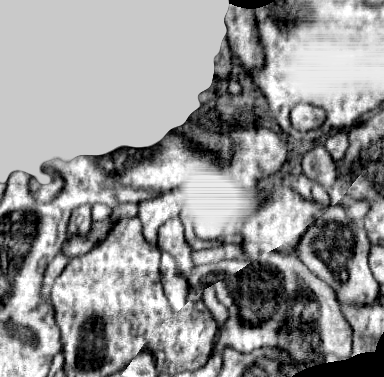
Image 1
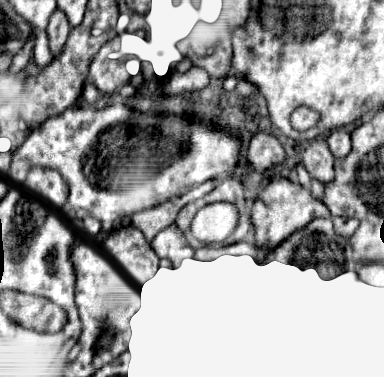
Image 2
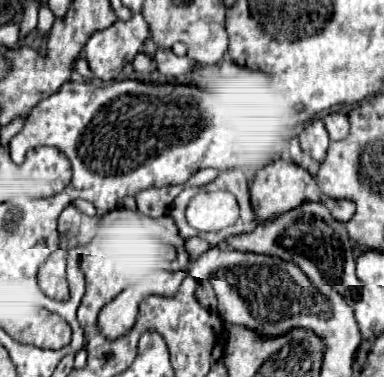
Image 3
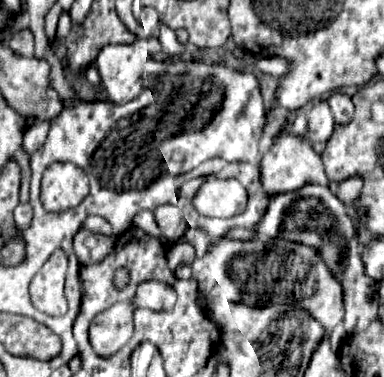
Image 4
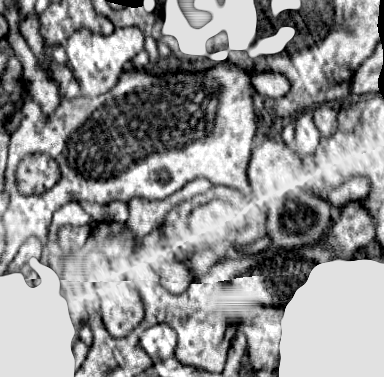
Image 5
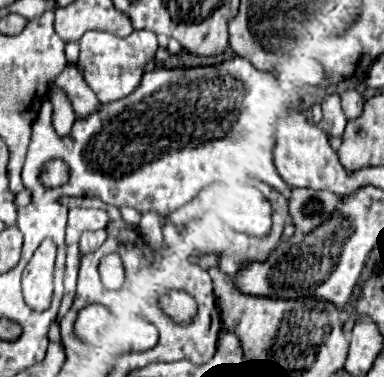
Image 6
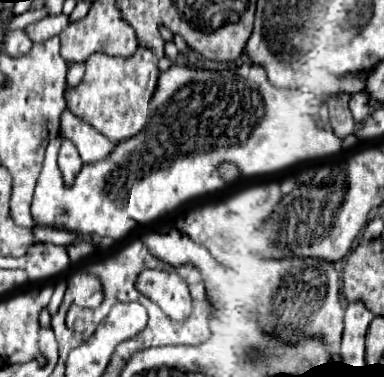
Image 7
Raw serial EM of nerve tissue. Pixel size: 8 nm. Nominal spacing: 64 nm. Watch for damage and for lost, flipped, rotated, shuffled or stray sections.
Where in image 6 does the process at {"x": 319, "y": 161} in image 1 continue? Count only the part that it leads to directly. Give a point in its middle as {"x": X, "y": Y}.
{"x": 335, "y": 123}

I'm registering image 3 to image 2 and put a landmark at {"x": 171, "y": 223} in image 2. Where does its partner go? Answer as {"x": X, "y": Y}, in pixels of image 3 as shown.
{"x": 169, "y": 208}

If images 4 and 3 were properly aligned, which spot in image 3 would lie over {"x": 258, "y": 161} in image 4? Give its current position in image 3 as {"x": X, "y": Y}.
{"x": 254, "y": 174}

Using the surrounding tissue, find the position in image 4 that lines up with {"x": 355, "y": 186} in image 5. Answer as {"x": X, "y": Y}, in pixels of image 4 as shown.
{"x": 359, "y": 173}

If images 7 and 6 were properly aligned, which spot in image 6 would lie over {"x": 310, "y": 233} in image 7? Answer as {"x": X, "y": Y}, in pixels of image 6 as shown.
{"x": 316, "y": 266}

